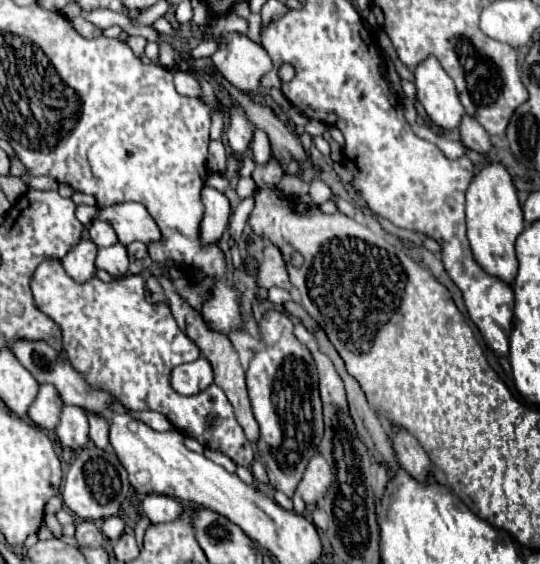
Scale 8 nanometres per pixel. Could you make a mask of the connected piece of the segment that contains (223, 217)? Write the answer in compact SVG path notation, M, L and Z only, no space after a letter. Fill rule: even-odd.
M205 186L201 192L203 204L205 204L205 212L203 212L203 220L199 226L199 236L203 244L215 244L229 222L231 216L231 208L229 208L229 200L223 192Z

